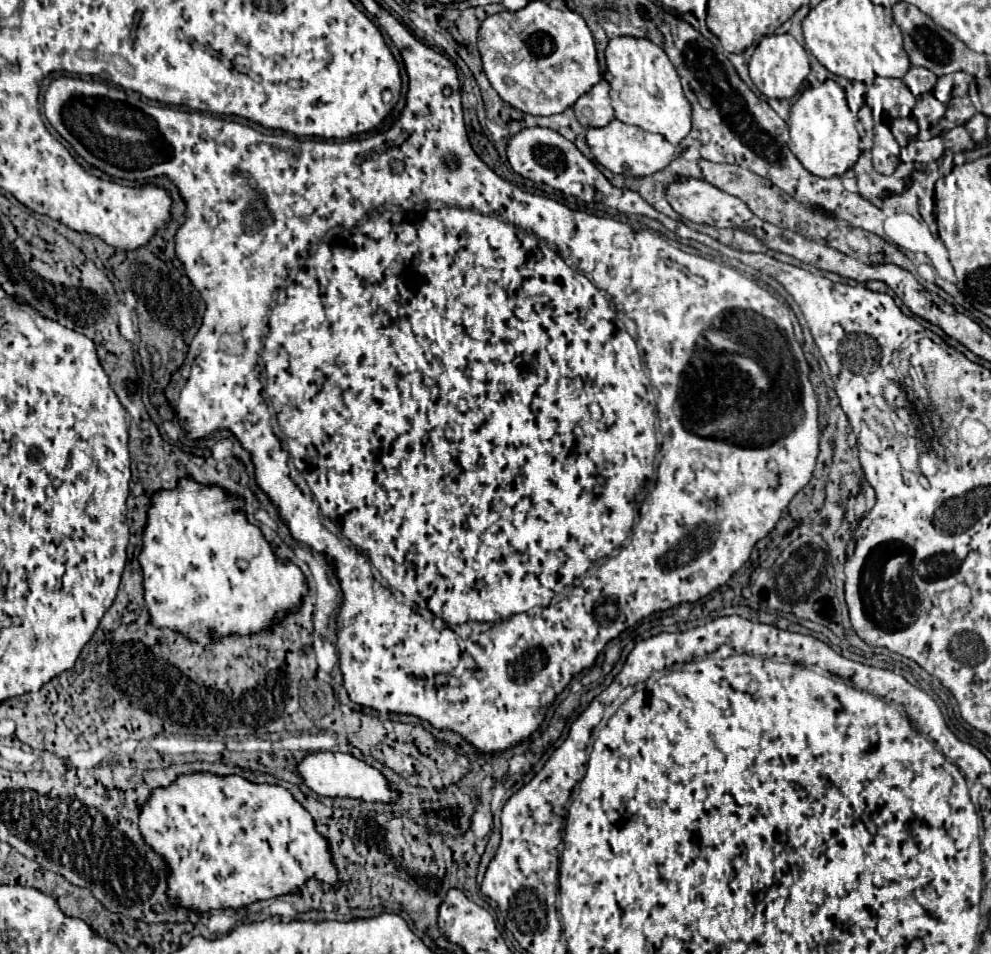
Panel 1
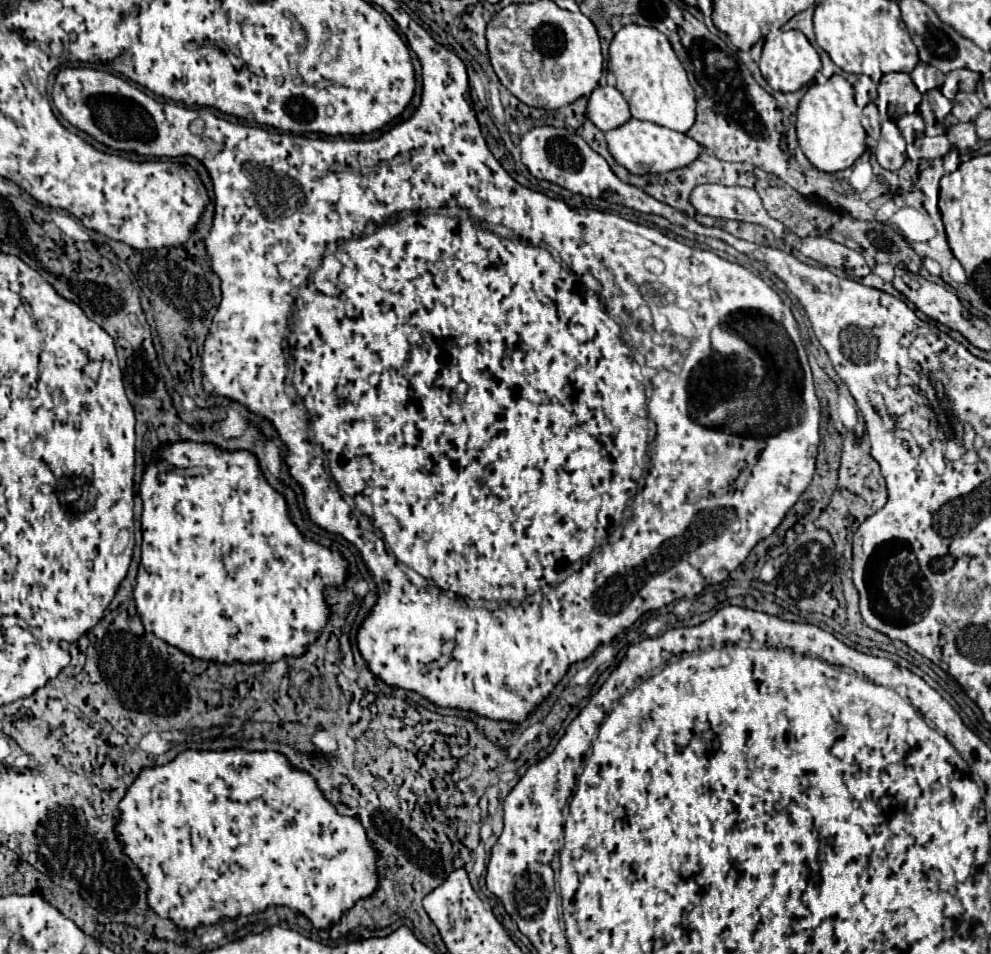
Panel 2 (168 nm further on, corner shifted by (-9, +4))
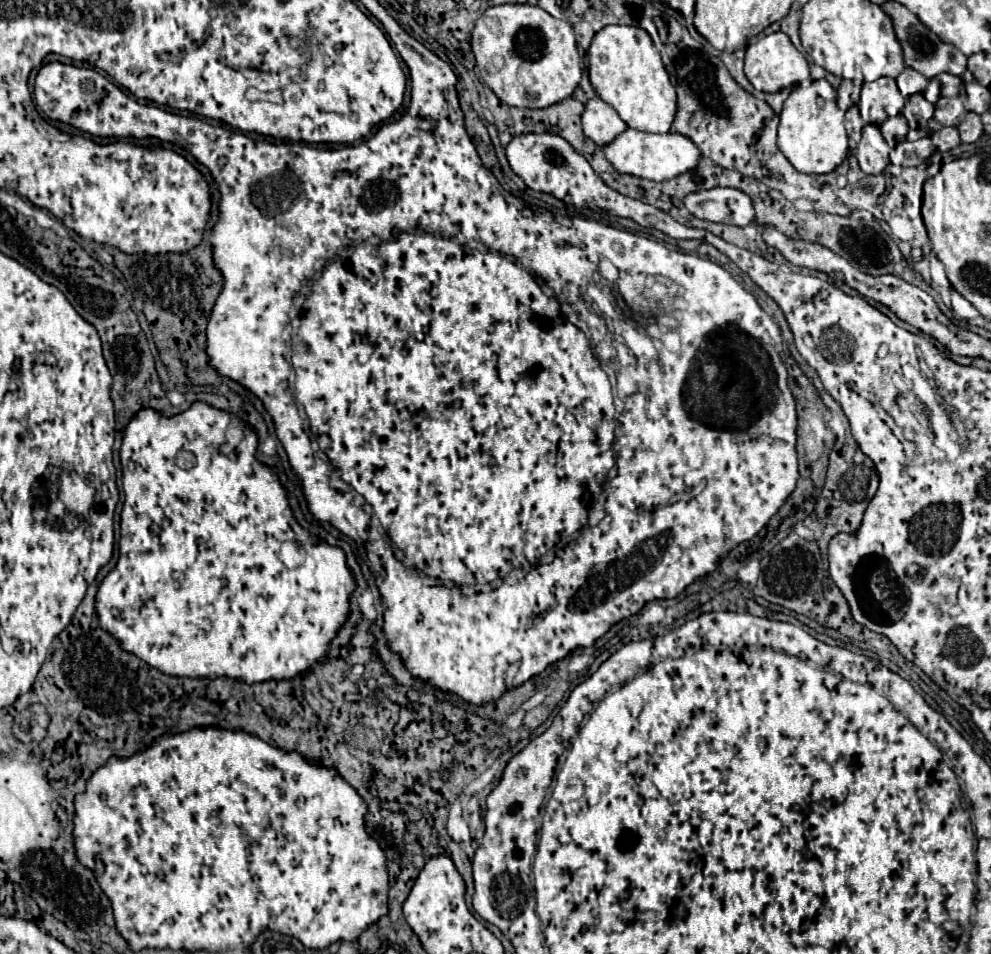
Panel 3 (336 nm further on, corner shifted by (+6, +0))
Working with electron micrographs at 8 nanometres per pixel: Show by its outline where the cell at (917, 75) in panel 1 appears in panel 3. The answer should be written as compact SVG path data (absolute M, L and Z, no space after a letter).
M906 67L906 69L896 77L896 83L898 83L900 93L902 93L904 97L910 97L910 95L914 95L914 93L924 93L924 89L926 89L926 85L928 85L928 79L926 79L922 73Z

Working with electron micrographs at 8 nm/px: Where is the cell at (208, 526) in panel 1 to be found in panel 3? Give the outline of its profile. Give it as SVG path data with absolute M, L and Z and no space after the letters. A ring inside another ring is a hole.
M194 403L188 411L176 415L176 417L164 417L156 415L156 411L140 411L136 419L132 419L126 427L124 441L120 447L120 459L124 467L122 487L124 487L124 507L122 507L122 521L120 521L120 559L114 571L106 575L102 581L98 595L96 595L96 611L100 619L100 627L104 631L116 635L126 651L132 651L134 655L140 655L148 665L164 671L166 675L178 675L178 677L234 677L242 679L246 683L260 683L270 679L290 679L298 673L308 671L308 667L314 661L324 659L328 643L340 629L340 625L346 621L350 603L348 597L354 591L354 579L350 575L350 569L346 567L346 557L338 547L332 547L326 542L312 543L312 537L294 521L292 511L288 507L286 491L278 483L276 473L270 467L260 465L254 459L258 445L258 437L254 431L244 427L238 419L228 415L226 411L218 411L206 403ZM180 449L188 449L196 455L194 469L180 469L174 463L174 457ZM284 541L302 541L305 557L304 563L296 569L288 569L278 553Z

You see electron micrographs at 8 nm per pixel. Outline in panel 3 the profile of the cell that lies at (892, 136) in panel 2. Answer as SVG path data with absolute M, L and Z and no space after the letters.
M866 125L862 129L862 139L856 147L856 157L858 157L858 163L862 167L864 173L870 173L870 175L880 175L884 171L884 167L890 163L888 159L888 143L884 141L878 125Z

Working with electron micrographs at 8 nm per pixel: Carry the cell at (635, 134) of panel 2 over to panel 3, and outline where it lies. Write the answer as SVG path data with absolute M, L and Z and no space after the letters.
M638 129L622 131L612 143L604 145L602 151L604 151L604 157L610 161L610 165L618 173L634 175L640 179L652 179L652 181L674 179L676 175L682 175L684 171L690 171L692 167L696 167L700 159L698 147L684 135L676 135L676 133L654 135L654 133L644 133Z

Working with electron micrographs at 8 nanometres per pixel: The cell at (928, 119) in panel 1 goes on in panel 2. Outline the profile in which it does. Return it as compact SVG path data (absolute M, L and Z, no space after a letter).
M939 89L927 91L927 95L923 95L923 101L919 103L919 113L925 122L925 135L933 137L945 133L943 121L951 113L951 107L951 101L943 97Z

